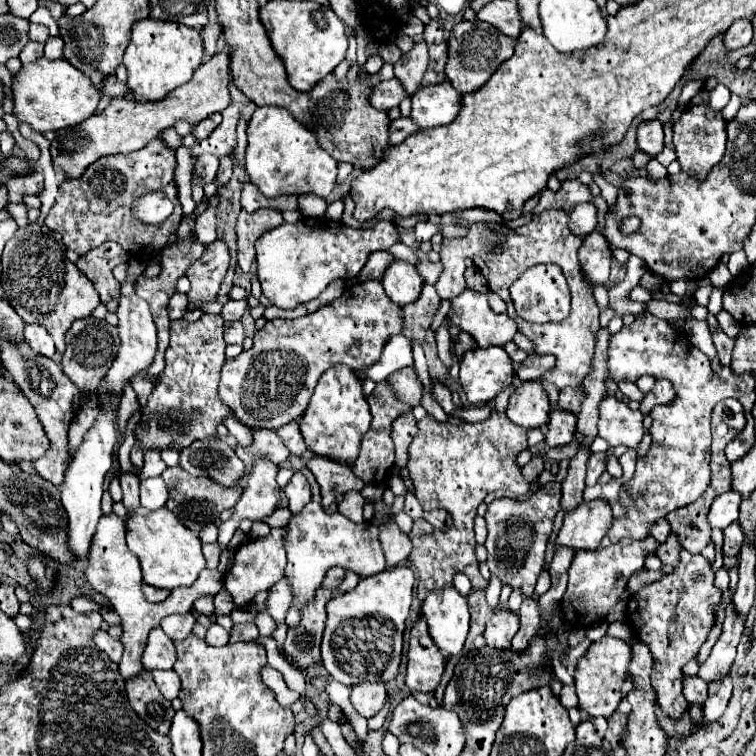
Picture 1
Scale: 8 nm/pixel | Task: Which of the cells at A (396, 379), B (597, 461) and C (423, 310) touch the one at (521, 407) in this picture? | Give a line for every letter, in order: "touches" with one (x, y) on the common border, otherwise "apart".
A: apart
B: apart
C: apart

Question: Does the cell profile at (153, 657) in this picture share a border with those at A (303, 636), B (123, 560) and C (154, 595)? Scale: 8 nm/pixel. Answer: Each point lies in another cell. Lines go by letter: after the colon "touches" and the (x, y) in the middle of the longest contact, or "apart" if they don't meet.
A: apart
B: touches (145, 648)
C: apart

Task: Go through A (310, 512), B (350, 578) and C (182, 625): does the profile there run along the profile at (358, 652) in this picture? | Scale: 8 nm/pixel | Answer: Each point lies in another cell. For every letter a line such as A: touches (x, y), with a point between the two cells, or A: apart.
A: touches (374, 572)
B: touches (351, 589)
C: apart

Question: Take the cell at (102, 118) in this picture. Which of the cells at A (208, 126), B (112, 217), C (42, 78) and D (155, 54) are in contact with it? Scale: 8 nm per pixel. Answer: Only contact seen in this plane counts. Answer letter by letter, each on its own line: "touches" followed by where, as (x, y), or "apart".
A: touches (207, 116)
B: touches (113, 155)
C: touches (77, 123)
D: touches (173, 89)

